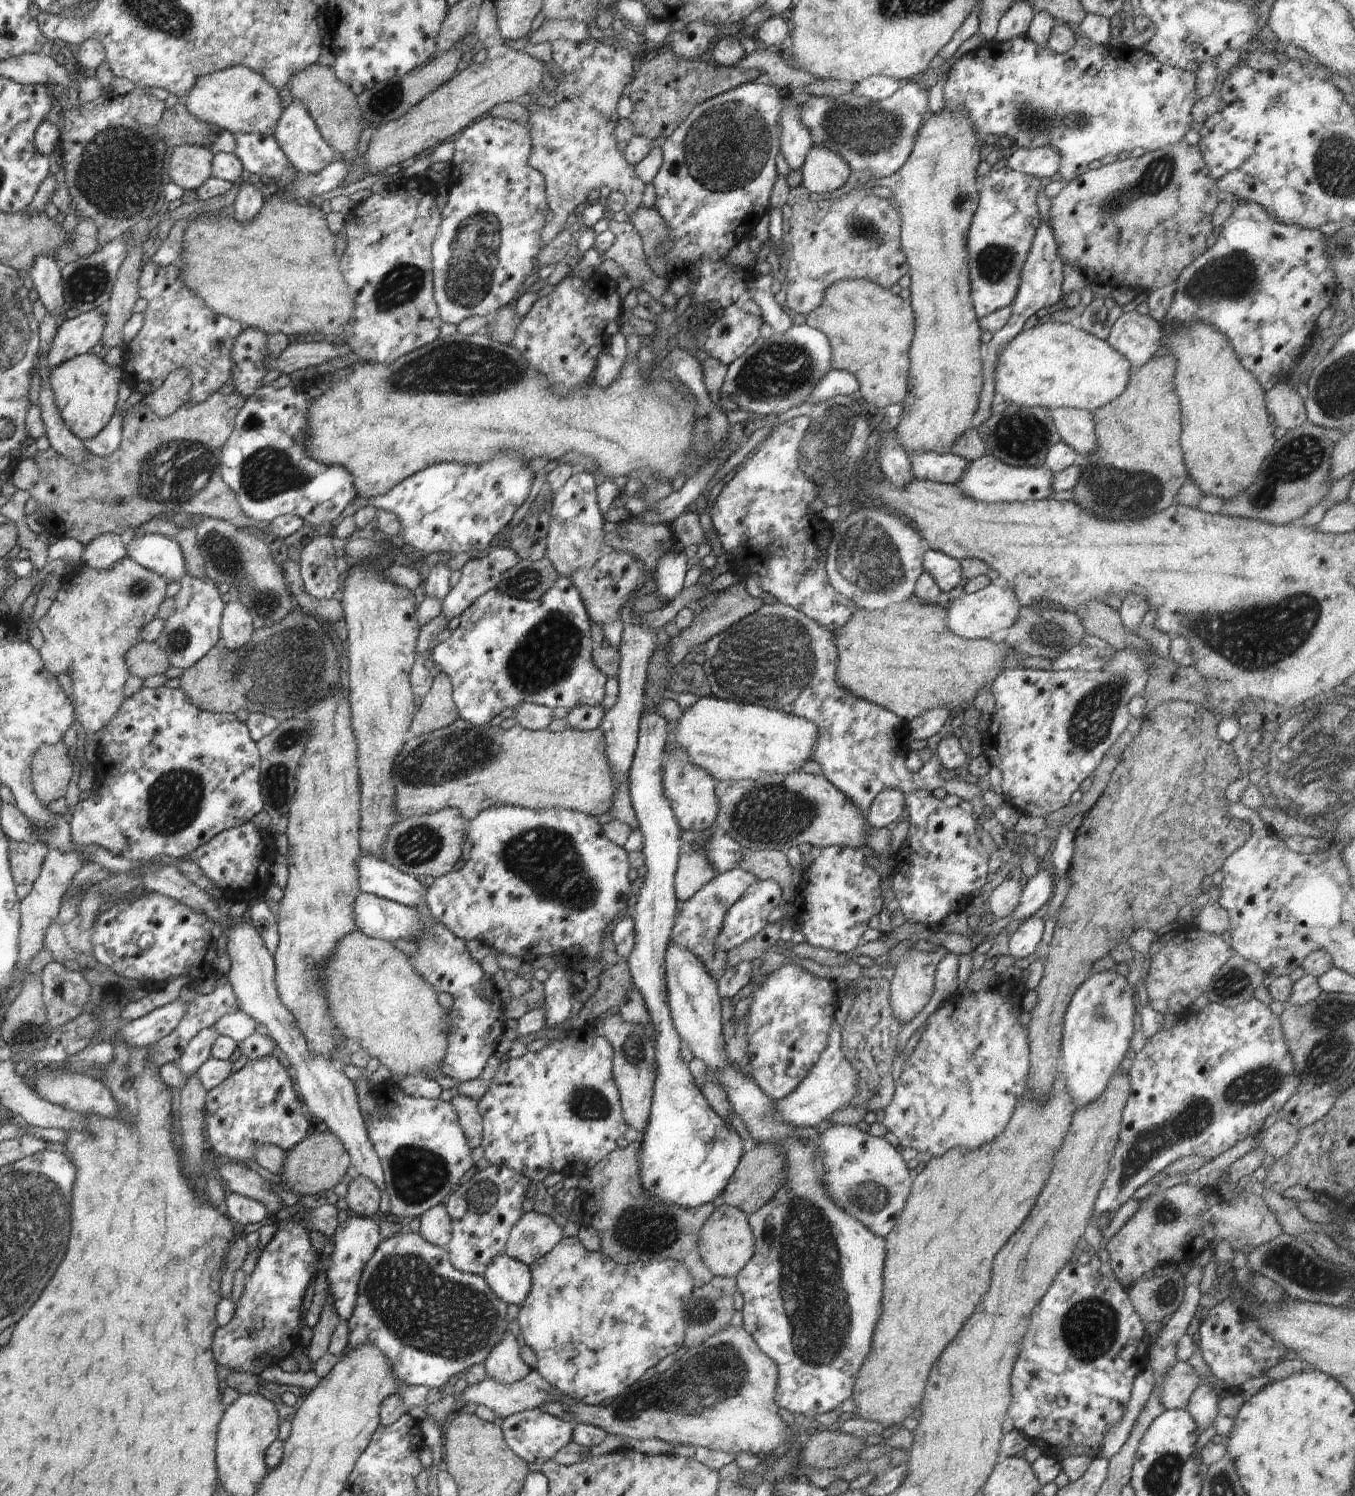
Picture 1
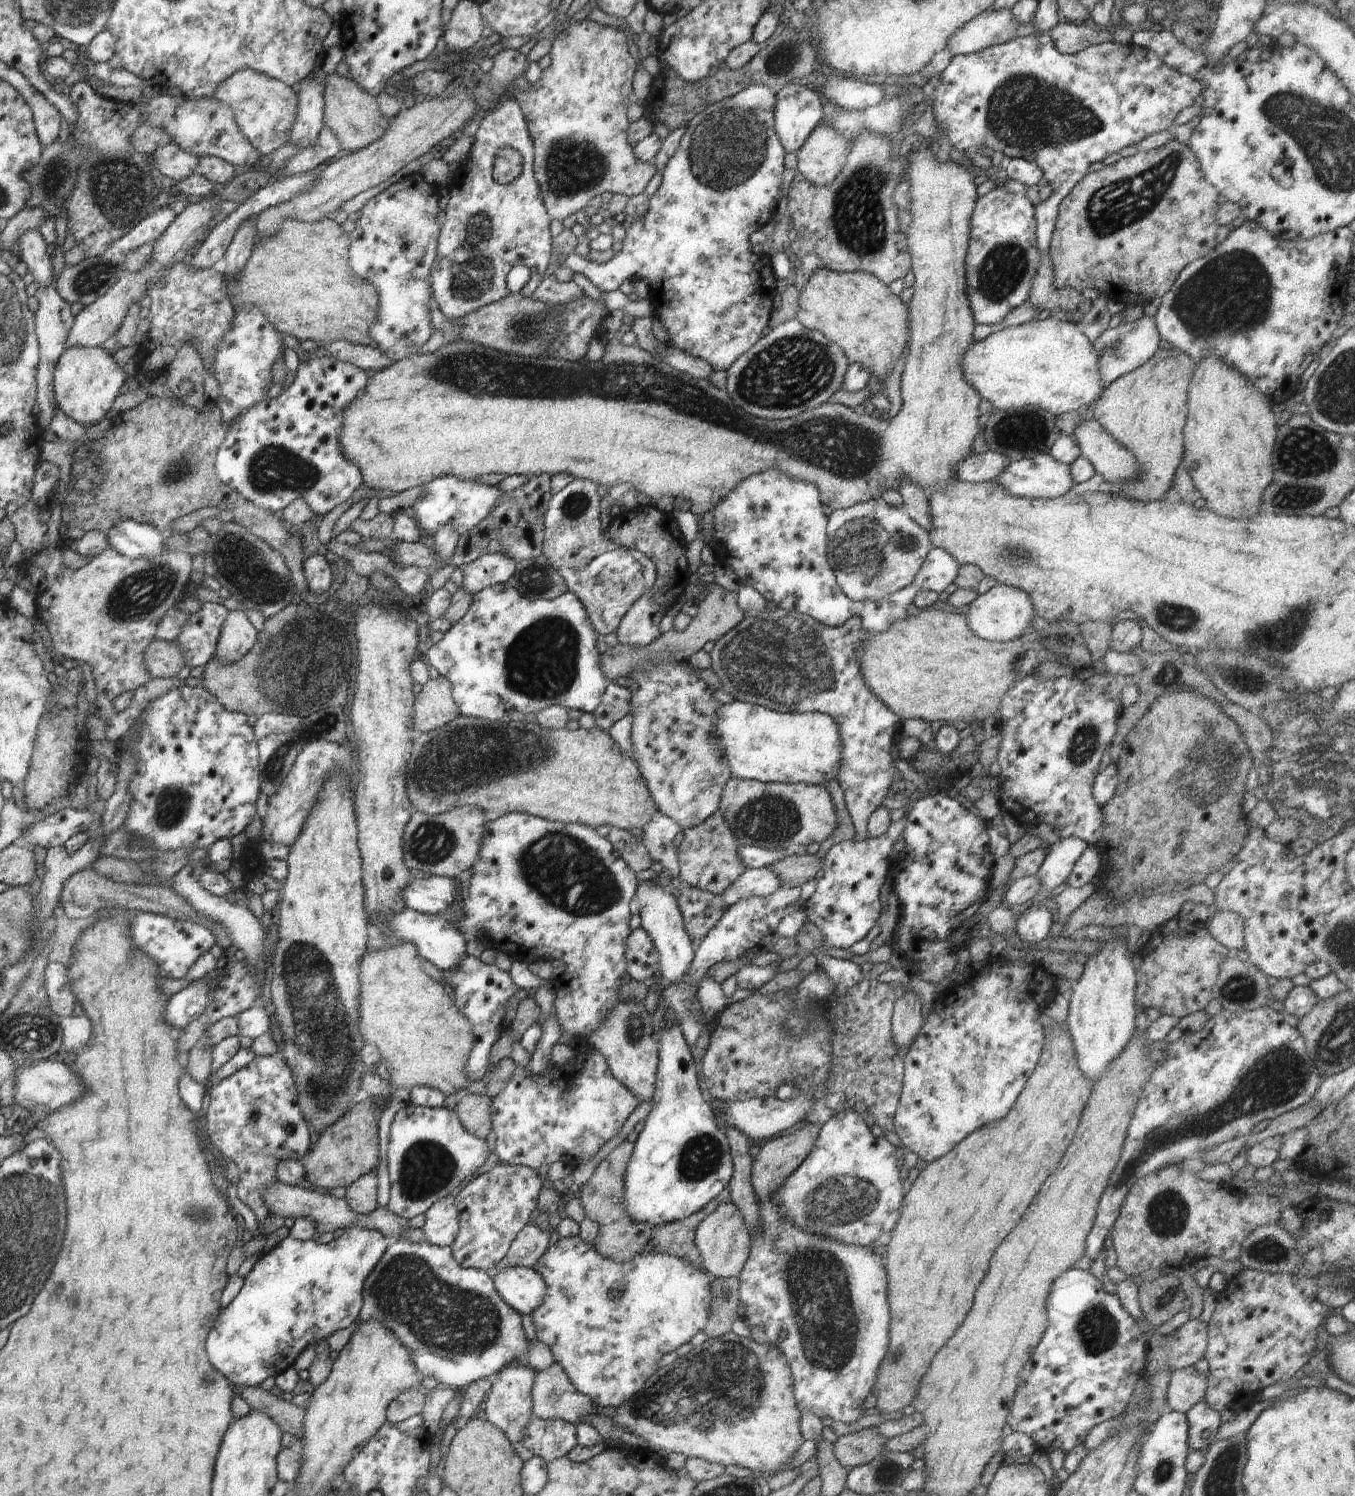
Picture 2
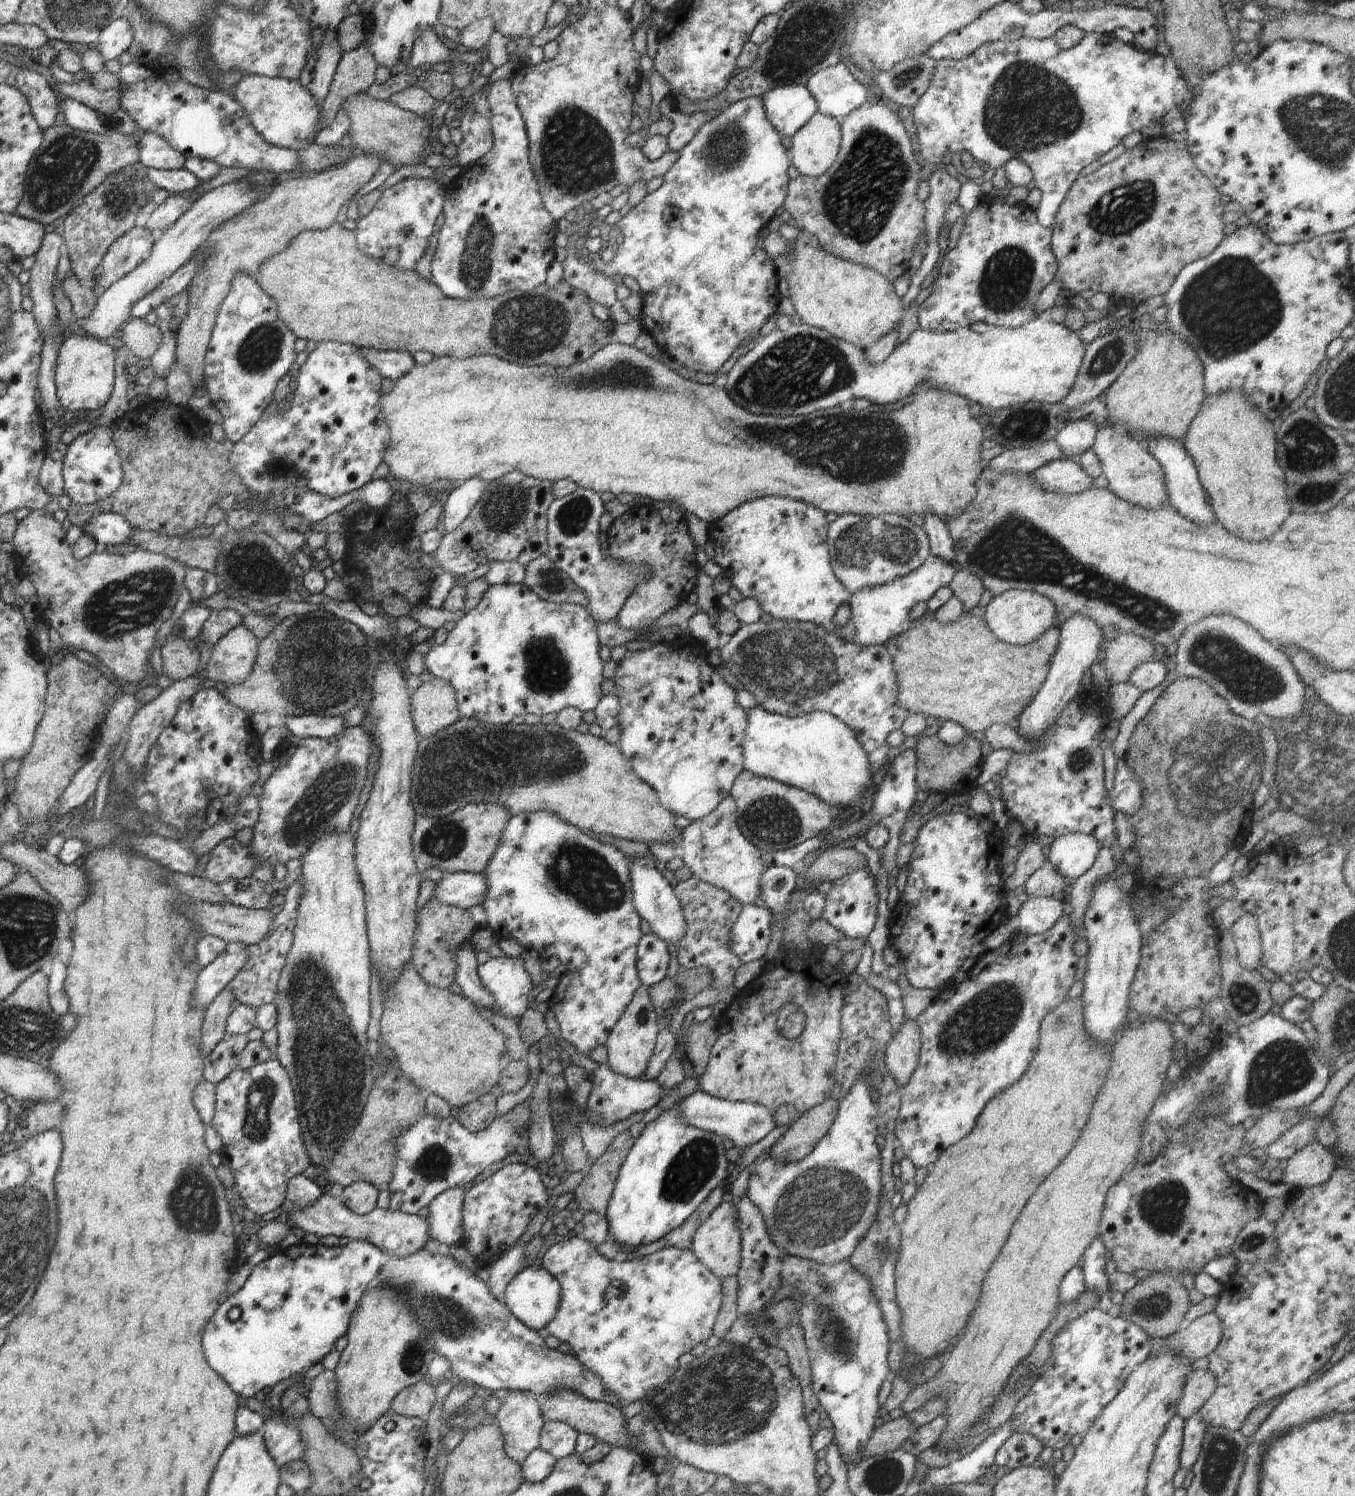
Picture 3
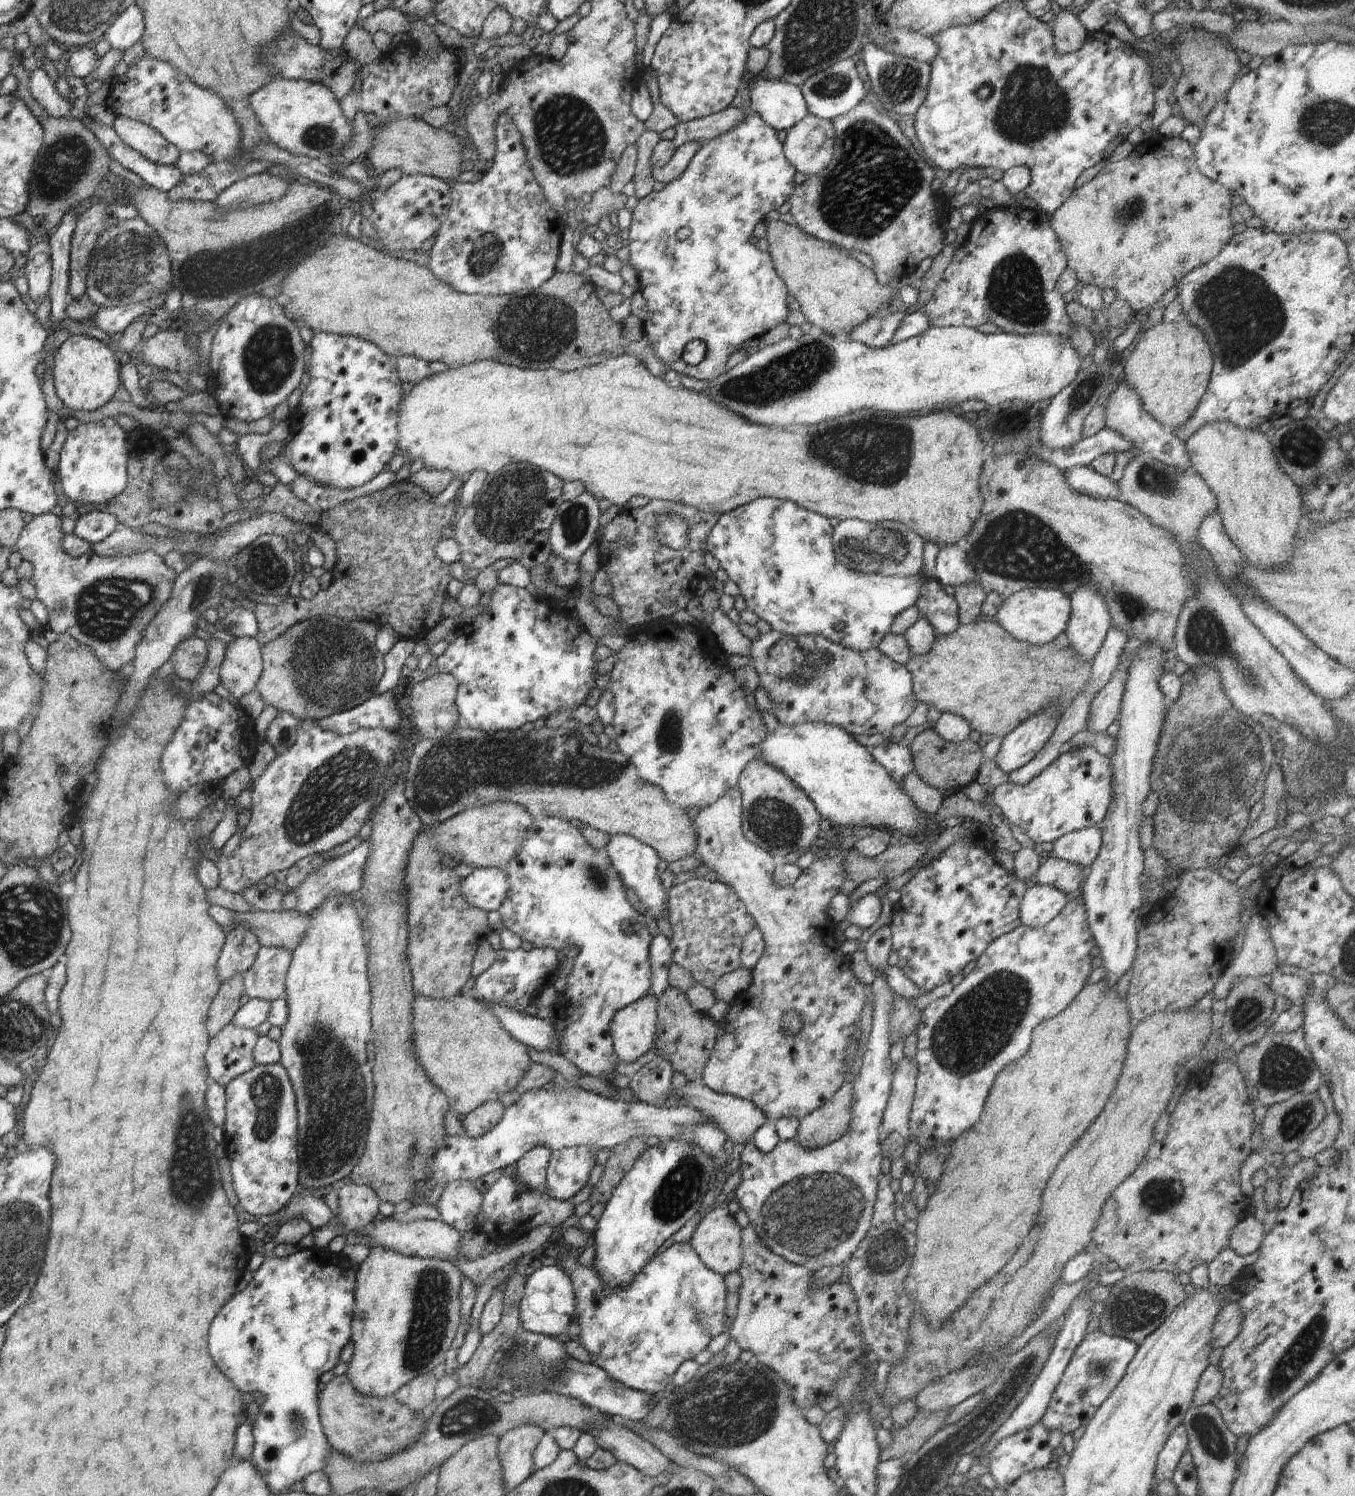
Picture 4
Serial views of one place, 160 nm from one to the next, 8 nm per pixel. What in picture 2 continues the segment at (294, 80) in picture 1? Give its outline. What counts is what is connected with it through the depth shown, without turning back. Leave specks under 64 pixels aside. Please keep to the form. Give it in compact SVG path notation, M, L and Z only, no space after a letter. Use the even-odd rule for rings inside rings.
M336 74L325 76L325 89L323 90L323 121L325 126L338 137L343 153L362 150L375 143L386 132L391 123L388 117L380 111L376 98L364 90L356 82L345 79Z

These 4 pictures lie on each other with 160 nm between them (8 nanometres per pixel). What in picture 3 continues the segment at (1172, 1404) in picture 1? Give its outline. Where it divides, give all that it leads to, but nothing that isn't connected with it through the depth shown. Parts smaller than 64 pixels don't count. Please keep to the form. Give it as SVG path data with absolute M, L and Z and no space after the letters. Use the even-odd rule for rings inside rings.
M1208 1369L1191 1370L1186 1377L1182 1396L1178 1403L1177 1415L1183 1419L1190 1418L1216 1390L1217 1382L1212 1371Z

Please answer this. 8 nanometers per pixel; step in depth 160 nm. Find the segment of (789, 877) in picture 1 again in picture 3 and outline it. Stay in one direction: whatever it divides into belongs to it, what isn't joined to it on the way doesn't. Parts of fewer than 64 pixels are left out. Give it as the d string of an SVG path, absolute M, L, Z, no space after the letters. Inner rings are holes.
M842 844L820 850L814 863L806 866L804 876L806 881L832 882L866 868L867 858L853 845Z

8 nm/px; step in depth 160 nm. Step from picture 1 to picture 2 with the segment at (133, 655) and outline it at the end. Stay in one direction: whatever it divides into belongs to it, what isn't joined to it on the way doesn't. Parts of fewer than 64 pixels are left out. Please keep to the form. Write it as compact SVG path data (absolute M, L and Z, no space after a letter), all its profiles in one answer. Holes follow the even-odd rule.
M154 639L149 644L144 660L151 679L174 678L185 665L179 644L162 639Z

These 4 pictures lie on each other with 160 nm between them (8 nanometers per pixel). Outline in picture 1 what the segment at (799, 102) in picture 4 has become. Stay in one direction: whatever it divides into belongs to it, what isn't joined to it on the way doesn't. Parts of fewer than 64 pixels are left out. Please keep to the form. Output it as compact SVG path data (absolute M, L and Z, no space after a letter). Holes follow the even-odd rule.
M790 98L782 100L780 113L779 147L790 170L798 170L804 164L807 152L814 144L808 127L801 121L802 105L794 103Z

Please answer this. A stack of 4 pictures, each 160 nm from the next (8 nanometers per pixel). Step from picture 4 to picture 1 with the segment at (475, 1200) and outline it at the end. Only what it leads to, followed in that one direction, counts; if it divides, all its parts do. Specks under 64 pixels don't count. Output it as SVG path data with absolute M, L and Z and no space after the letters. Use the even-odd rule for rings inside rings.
M440 1203L427 1210L420 1217L419 1233L424 1240L439 1247L445 1247L451 1239L451 1220L445 1205Z

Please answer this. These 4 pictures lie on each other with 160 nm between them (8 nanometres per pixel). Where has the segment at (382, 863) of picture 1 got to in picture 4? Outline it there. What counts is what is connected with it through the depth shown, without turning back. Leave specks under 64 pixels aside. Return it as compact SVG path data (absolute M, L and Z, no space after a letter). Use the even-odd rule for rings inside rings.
M480 867L464 878L461 887L468 904L488 913L499 910L509 895L511 884L503 870Z

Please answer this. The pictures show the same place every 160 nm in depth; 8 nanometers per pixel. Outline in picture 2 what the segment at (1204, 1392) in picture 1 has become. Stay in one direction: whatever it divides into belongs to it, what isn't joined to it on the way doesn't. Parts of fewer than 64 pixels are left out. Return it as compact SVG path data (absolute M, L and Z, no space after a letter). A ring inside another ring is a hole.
M1204 1400L1195 1404L1185 1415L1188 1421L1190 1451L1205 1452L1218 1438L1221 1425L1219 1414Z

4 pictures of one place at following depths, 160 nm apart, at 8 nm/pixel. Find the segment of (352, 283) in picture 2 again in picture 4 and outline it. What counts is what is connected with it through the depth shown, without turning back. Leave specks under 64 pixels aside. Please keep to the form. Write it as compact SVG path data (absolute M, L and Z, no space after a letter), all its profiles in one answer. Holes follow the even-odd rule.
M343 227L342 232L334 235L324 246L307 256L300 264L291 269L281 284L281 294L287 298L284 306L286 314L294 321L304 321L316 333L336 333L339 335L359 336L378 345L388 356L395 358L401 356L416 357L425 361L438 361L448 364L449 367L459 367L483 360L495 360L507 365L514 365L521 369L558 369L559 371L573 371L582 367L589 367L603 363L609 358L619 357L625 352L625 341L622 337L622 322L616 323L609 316L609 310L604 308L600 299L596 298L596 288L592 283L585 281L580 273L556 272L550 280L547 280L540 288L522 289L509 295L481 295L457 291L449 284L442 282L427 267L414 261L397 259L380 252L378 249L349 236Z

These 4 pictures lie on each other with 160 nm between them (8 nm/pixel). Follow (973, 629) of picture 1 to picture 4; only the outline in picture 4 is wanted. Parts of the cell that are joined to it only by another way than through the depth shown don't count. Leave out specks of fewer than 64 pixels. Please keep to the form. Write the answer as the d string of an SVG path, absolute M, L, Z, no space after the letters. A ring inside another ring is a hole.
M1024 589L1003 599L998 609L998 623L1010 635L1035 645L1048 644L1065 632L1071 615L1070 597L1058 589Z

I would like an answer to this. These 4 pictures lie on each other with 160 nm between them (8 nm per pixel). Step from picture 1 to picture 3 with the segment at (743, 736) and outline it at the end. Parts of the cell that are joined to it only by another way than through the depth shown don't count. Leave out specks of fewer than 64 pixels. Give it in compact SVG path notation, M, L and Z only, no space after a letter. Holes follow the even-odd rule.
M760 705L756 708L747 710L747 727L745 728L745 735L742 743L743 750L743 768L752 772L759 777L766 777L769 779L778 780L778 782L783 782L784 784L790 785L791 787L796 787L806 791L807 793L817 796L824 803L829 804L834 810L836 807L852 807L855 809L857 805L867 804L867 799L869 798L869 788L875 786L872 779L873 774L871 771L871 766L869 763L869 758L867 752L862 748L862 745L856 740L855 734L848 728L841 720L838 720L834 715L824 711L814 711L808 714L803 714L802 716L788 718L784 715L779 715L778 713L771 713L764 710Z

